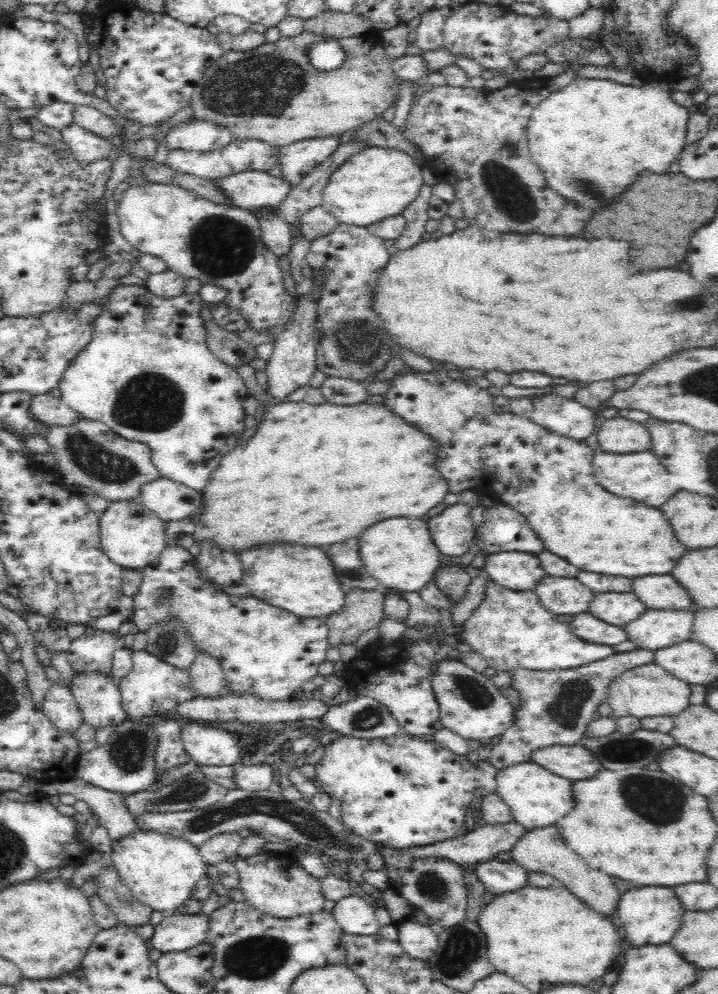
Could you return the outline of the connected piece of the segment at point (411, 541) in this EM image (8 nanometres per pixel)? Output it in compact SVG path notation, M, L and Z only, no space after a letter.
M388 518L364 530L360 536L360 558L366 570L382 582L387 590L402 592L419 592L440 567L441 556L432 544L432 536L428 532L426 522L418 518Z

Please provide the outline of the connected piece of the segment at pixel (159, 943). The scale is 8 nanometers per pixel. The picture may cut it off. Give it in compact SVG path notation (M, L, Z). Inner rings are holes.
M170 914L164 916L153 929L148 945L152 945L162 955L184 952L204 943L208 936L208 915Z

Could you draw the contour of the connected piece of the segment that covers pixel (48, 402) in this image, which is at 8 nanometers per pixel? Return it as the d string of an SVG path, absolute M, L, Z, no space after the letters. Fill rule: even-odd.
M49 393L32 394L30 398L30 412L43 424L68 426L81 418L62 402L62 399L51 396Z

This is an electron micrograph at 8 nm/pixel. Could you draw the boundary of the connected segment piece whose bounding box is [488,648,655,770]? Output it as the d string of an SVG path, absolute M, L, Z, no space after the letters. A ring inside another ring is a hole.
M632 648L628 651L614 653L600 662L592 662L570 670L511 670L513 688L520 694L522 703L513 712L515 719L512 726L502 733L499 743L491 747L488 760L498 770L507 766L527 762L532 750L542 746L572 746L578 744L580 736L585 734L590 721L597 715L598 705L605 704L608 685L624 671L636 666L655 662L655 651Z

